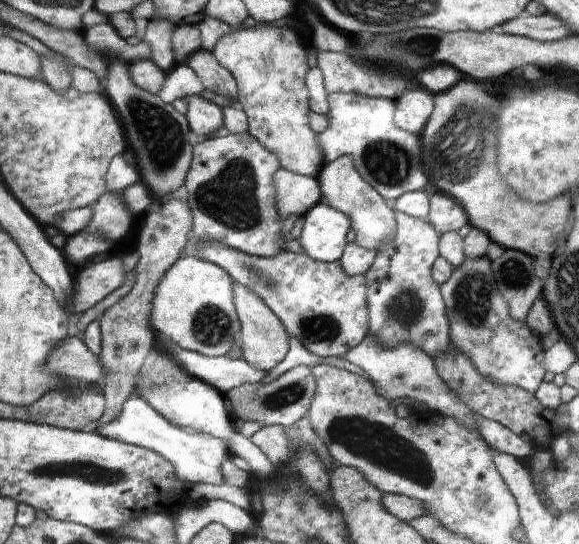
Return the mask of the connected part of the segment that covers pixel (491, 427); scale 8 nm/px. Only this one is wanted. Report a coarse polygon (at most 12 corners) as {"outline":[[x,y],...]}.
{"outline":[[475,413],[474,424],[497,452],[521,458],[535,450],[500,422]]}

